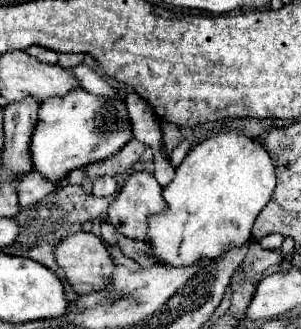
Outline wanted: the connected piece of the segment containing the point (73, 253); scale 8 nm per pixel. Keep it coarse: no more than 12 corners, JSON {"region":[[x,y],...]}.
{"region":[[71,233],[55,251],[81,295],[109,289],[117,267],[93,233]]}

